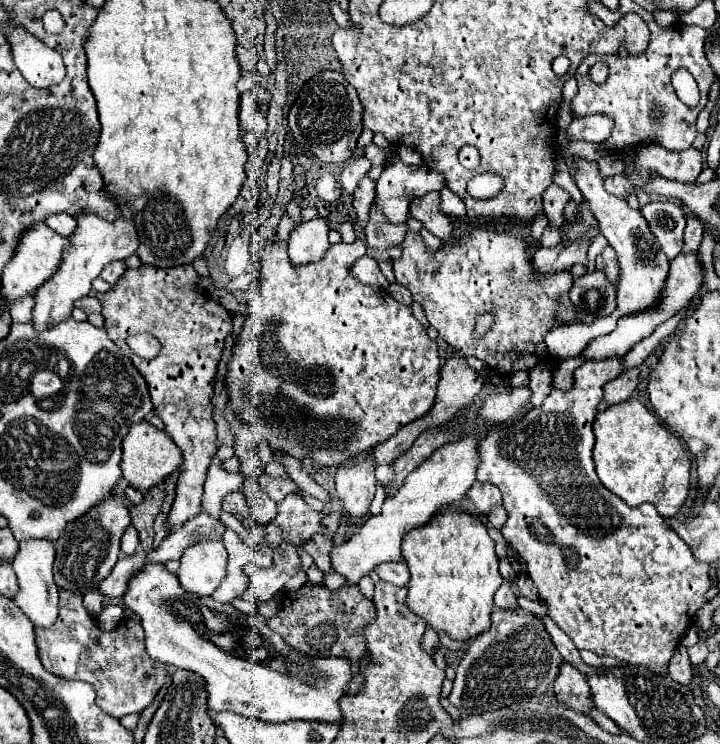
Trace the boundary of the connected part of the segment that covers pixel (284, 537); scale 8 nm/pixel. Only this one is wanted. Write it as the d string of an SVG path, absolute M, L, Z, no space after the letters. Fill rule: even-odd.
M289 494L279 506L277 516L265 526L265 544L277 550L281 542L291 542L301 548L313 534L323 530L325 512L315 512L297 494Z

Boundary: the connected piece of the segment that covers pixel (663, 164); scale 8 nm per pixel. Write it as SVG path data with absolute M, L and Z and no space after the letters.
M651 144L637 152L635 164L639 164L639 168L653 170L663 178L671 178L679 182L695 182L699 172L703 170L703 156L695 148L671 152Z

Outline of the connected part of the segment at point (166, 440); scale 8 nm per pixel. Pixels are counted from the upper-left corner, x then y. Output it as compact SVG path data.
M145 420L139 424L133 424L123 440L123 462L121 462L123 476L114 488L114 492L122 494L125 488L131 487L145 494L155 484L163 482L169 474L173 474L181 466L181 462L183 462L183 454L179 446L169 438L167 432L157 430L153 424Z

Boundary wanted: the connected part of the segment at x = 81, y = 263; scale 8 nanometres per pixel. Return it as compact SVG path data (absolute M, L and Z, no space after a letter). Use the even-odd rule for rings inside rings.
M83 212L77 214L75 220L77 220L77 228L71 234L71 238L67 238L69 246L67 246L67 254L63 254L63 264L59 264L59 270L55 270L55 274L35 294L35 308L33 308L35 330L47 330L55 322L69 318L73 310L73 302L91 292L93 278L97 278L101 270L113 260L123 260L133 256L139 246L133 218L119 216L115 222L107 222L99 214Z

